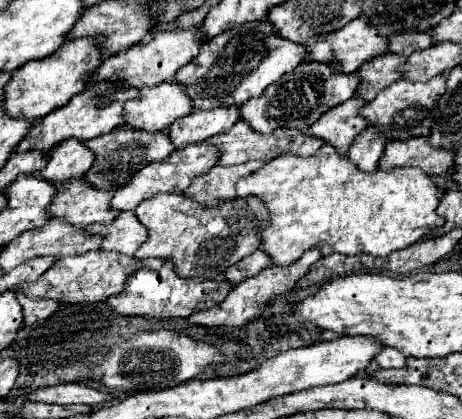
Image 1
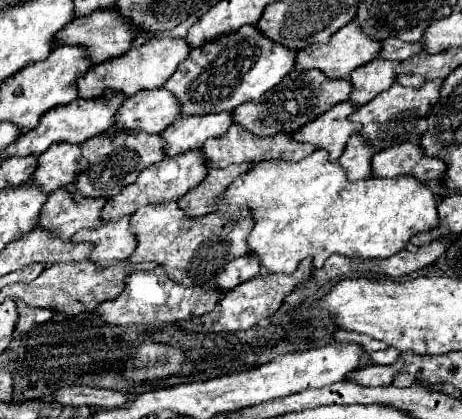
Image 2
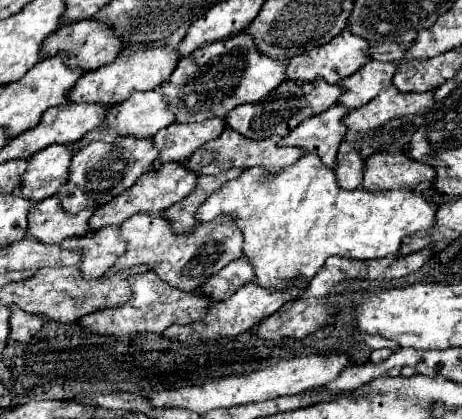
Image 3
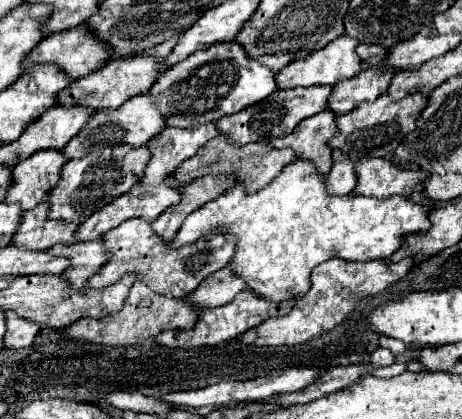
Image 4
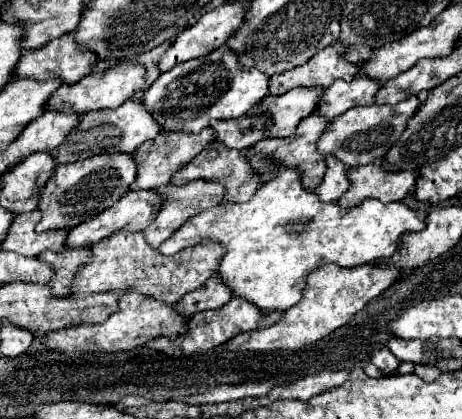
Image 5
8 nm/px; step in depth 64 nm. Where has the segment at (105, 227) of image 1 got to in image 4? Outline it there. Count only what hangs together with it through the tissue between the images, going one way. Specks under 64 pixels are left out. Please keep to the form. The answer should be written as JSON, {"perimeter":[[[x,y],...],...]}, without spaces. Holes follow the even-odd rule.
{"perimeter":[[[96,238],[90,242],[76,242],[76,244],[56,244],[50,248],[52,254],[64,254],[72,258],[72,266],[64,272],[66,278],[70,280],[72,288],[80,288],[82,284],[86,284],[96,272],[100,272],[100,268],[104,264],[108,264],[108,252],[106,250],[106,242],[104,238]]]}

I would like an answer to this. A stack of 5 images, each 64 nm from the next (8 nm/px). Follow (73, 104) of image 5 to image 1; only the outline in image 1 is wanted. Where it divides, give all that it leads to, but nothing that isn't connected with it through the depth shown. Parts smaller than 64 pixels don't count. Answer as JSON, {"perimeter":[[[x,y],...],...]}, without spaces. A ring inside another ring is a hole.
{"perimeter":[[[200,26],[192,28],[174,28],[168,32],[150,32],[144,40],[142,46],[134,44],[128,50],[122,50],[114,56],[108,56],[104,64],[96,70],[96,76],[92,80],[126,80],[130,86],[144,88],[144,86],[156,86],[164,80],[172,80],[176,72],[188,64],[192,58],[196,58],[200,44],[202,44],[202,34]]]}

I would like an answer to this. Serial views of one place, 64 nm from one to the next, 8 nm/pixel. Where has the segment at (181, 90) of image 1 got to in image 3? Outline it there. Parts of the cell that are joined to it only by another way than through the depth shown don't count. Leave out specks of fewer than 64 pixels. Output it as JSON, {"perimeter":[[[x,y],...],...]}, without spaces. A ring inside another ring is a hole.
{"perimeter":[[[148,90],[148,92],[134,92],[128,100],[108,108],[108,116],[104,120],[104,124],[100,124],[100,128],[96,132],[88,132],[88,136],[84,136],[84,140],[80,140],[76,146],[82,148],[84,144],[88,144],[88,140],[104,140],[104,142],[116,142],[116,136],[136,136],[136,138],[152,138],[158,130],[170,126],[176,120],[174,112],[170,110],[166,98],[162,92],[158,90]]]}

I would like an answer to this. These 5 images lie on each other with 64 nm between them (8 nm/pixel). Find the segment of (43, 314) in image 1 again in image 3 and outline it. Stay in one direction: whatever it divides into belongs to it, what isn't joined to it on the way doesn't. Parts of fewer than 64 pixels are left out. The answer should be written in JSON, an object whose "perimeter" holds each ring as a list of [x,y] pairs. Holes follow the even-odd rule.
{"perimeter":[[[16,304],[12,306],[12,332],[10,338],[18,340],[18,342],[28,342],[44,324],[44,316],[42,314],[30,314],[24,312],[22,308],[18,308]]]}

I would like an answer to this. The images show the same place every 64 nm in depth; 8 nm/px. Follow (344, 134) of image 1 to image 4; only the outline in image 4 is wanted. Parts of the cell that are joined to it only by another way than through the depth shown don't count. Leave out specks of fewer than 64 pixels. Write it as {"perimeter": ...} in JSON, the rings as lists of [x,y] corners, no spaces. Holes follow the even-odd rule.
{"perimeter":[[[332,110],[318,112],[308,120],[302,120],[292,134],[286,138],[272,138],[270,144],[274,148],[292,148],[296,150],[298,158],[308,158],[316,164],[320,174],[328,174],[332,168],[332,148],[328,142],[338,136],[336,114]]]}

